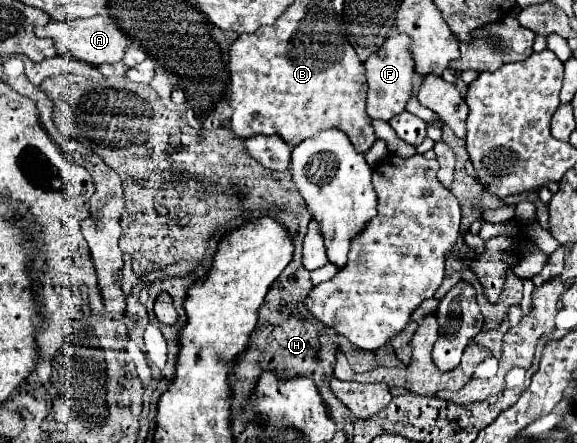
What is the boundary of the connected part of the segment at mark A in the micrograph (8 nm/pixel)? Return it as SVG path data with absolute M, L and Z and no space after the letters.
M94 16L88 20L72 20L72 22L50 22L46 26L36 28L36 36L52 38L58 46L58 54L70 54L82 62L88 62L92 66L98 64L114 64L122 60L126 48L130 46L130 40L122 34L122 30L112 22L108 16Z

